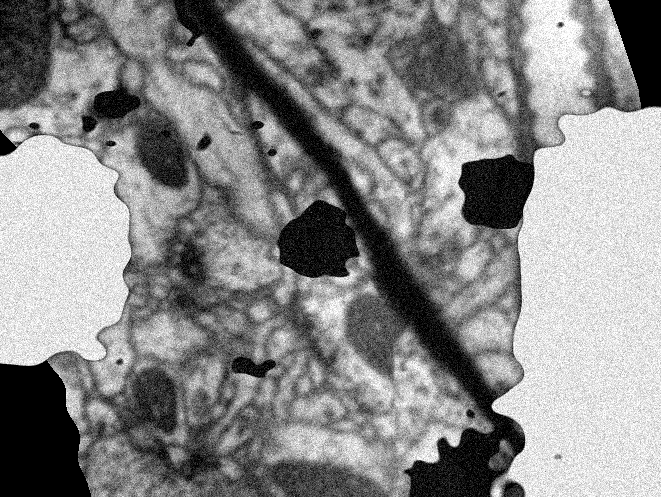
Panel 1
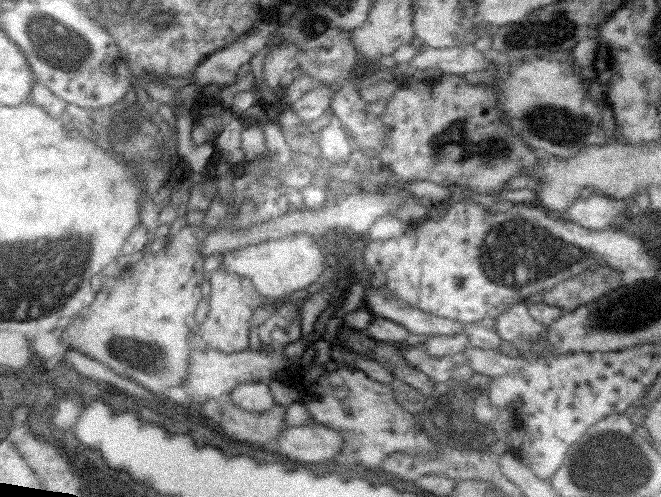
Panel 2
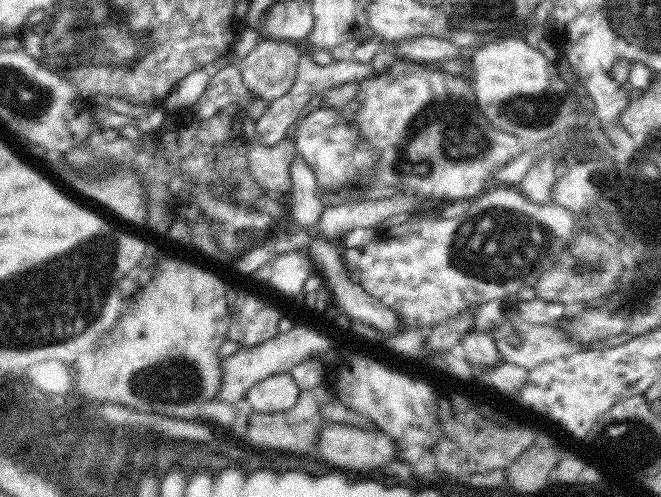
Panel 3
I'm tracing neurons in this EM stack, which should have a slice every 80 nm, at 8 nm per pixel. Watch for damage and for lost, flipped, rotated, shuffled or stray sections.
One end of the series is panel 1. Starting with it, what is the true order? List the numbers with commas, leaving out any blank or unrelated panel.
1, 2, 3

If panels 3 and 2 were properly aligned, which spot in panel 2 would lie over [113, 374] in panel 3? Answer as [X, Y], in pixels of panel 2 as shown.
[96, 335]

